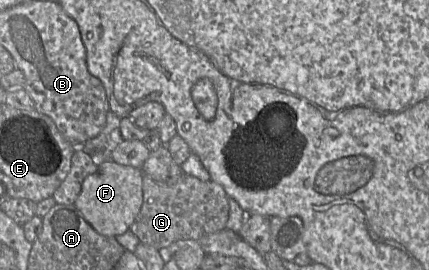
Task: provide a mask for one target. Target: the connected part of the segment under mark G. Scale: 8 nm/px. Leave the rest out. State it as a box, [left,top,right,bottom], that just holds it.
[129,174,229,250]

